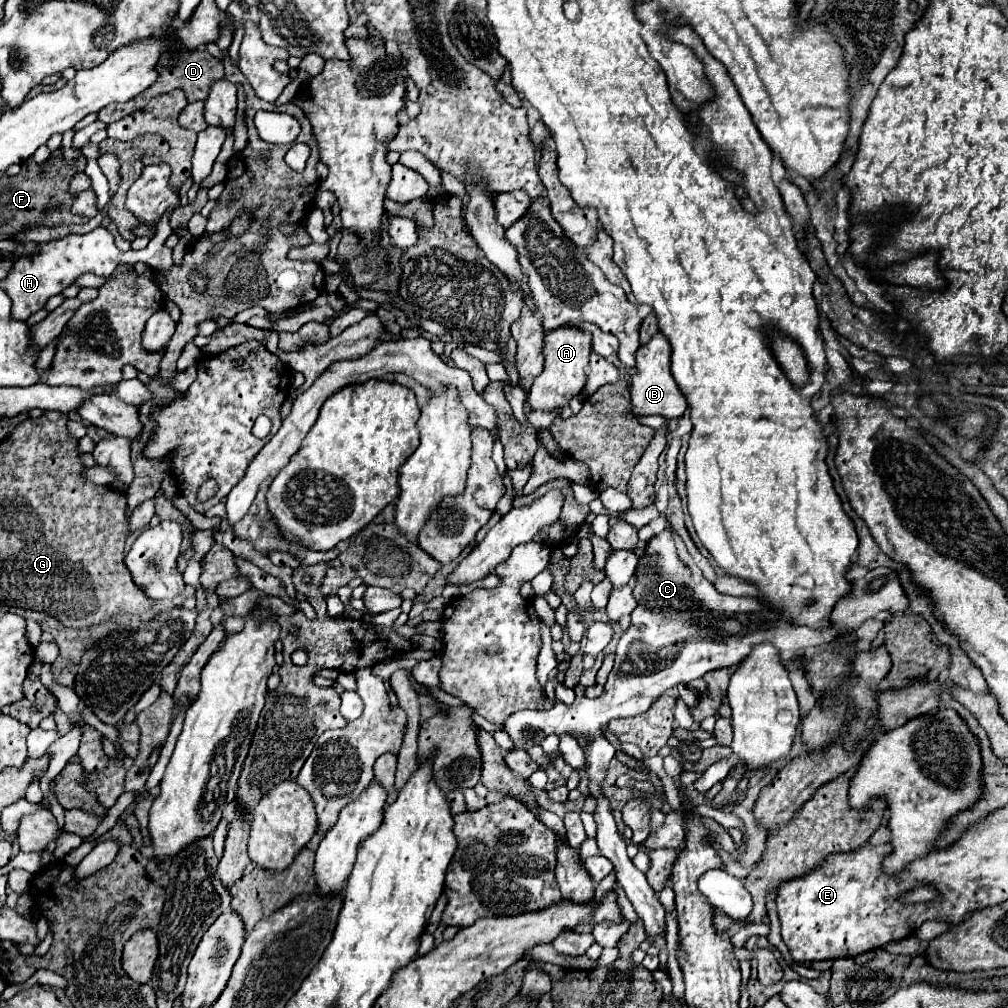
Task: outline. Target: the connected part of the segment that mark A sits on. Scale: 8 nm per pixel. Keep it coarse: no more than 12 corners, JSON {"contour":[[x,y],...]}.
{"contour":[[563,325],[545,335],[545,369],[527,403],[555,411],[579,395],[591,333]]}

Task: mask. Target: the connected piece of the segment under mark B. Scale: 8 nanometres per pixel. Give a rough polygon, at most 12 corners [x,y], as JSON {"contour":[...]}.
{"contour":[[655,333],[635,353],[629,417],[681,419],[671,347]]}

